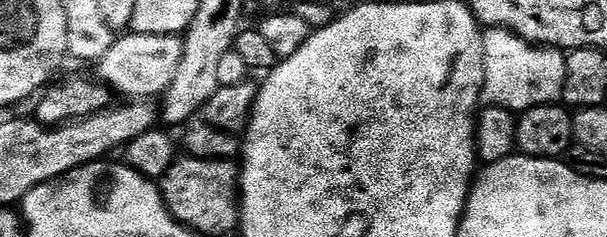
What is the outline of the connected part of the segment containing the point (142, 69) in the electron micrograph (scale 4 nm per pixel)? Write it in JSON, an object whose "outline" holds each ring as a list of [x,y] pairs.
{"outline":[[[131,31],[117,36],[110,51],[98,63],[99,80],[124,99],[156,99],[164,94],[178,63],[182,63],[184,39],[180,35],[142,35]]]}

